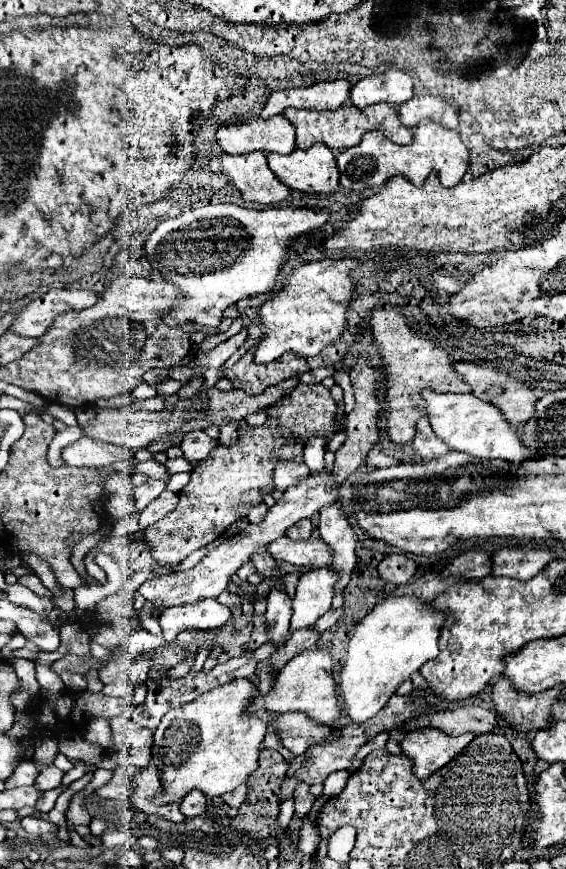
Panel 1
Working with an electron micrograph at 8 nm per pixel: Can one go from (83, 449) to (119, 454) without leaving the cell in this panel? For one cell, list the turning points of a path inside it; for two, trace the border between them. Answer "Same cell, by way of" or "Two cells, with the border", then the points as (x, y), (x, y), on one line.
Same cell, by way of (101, 456)

